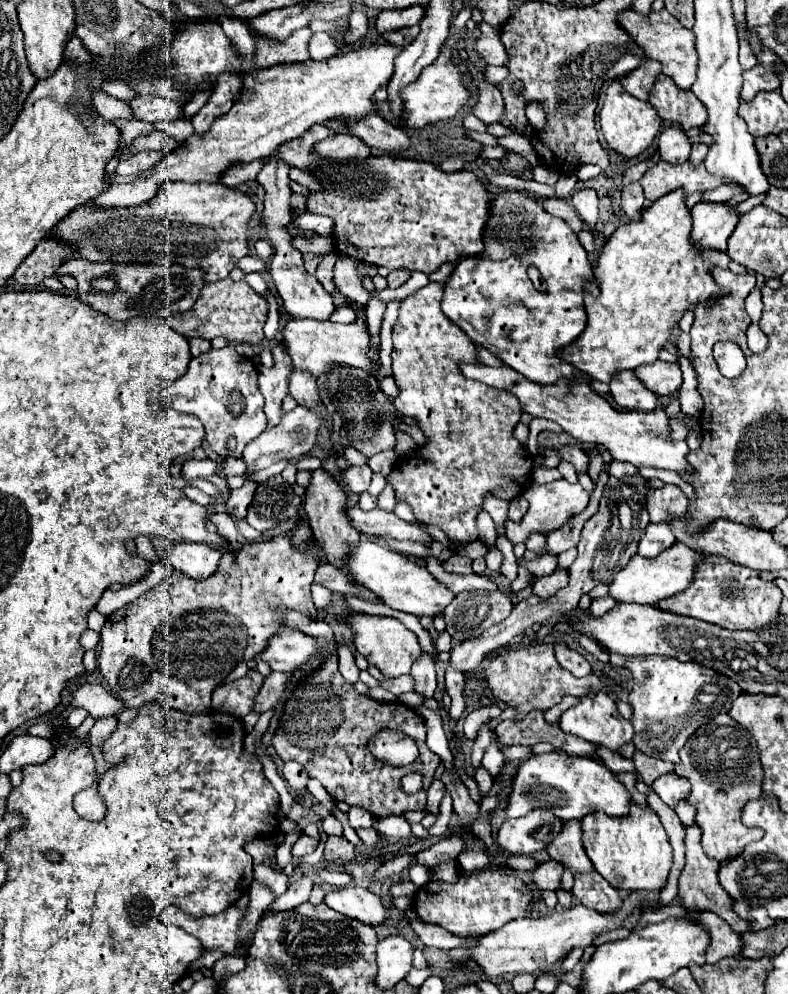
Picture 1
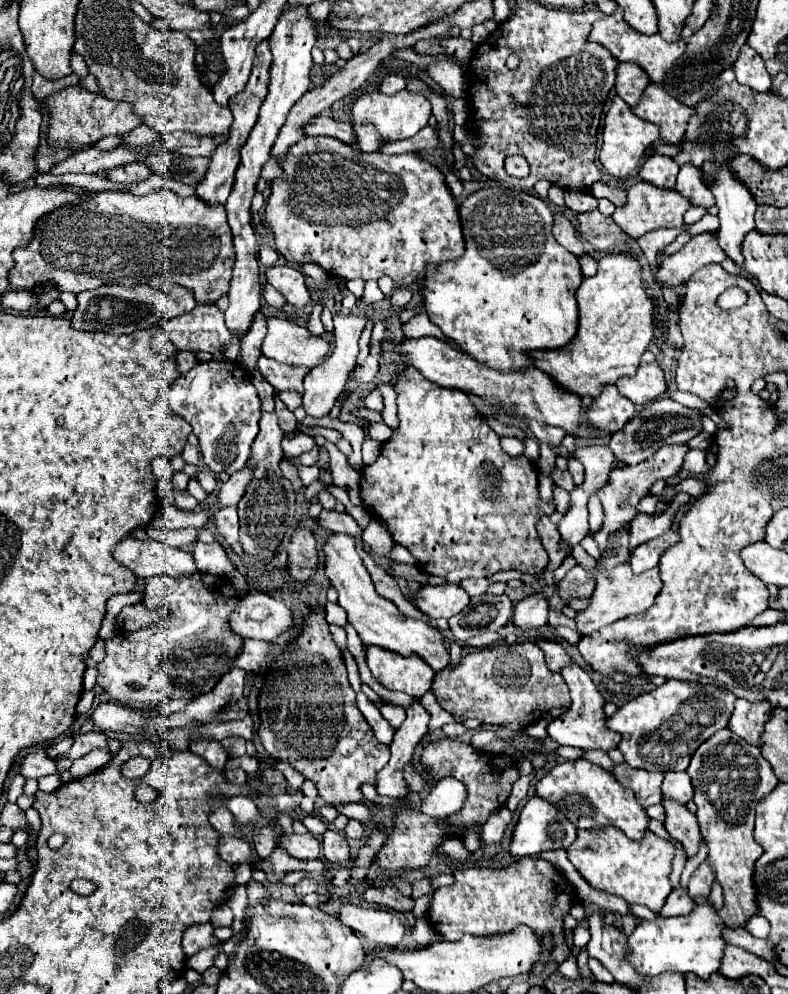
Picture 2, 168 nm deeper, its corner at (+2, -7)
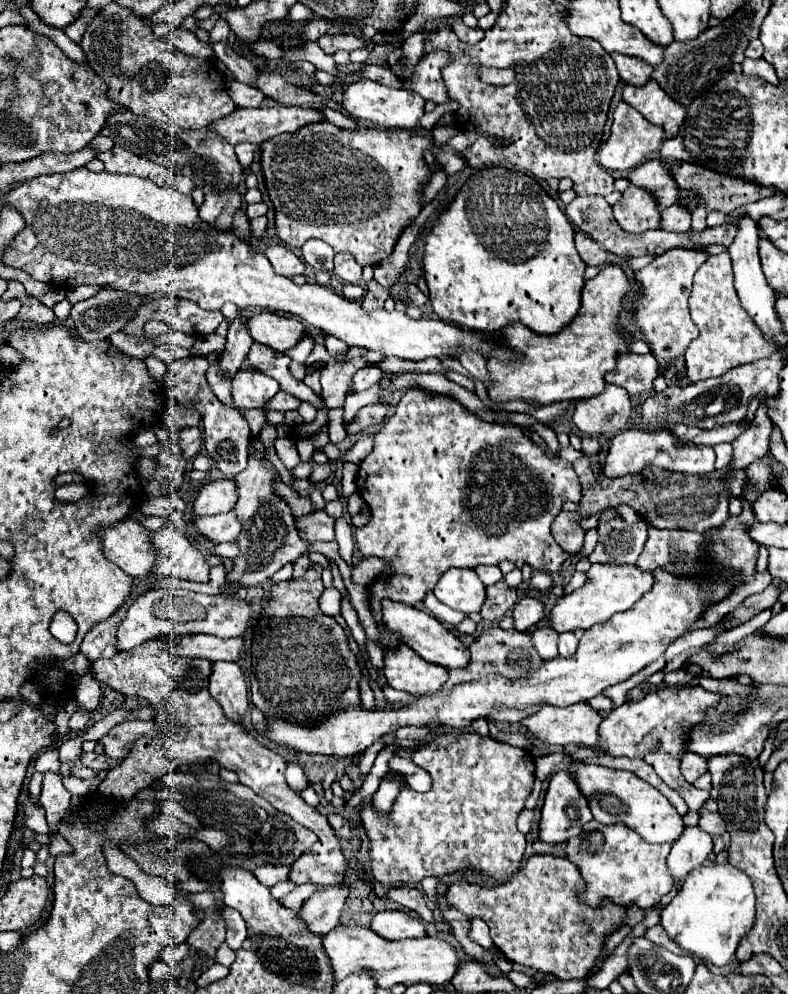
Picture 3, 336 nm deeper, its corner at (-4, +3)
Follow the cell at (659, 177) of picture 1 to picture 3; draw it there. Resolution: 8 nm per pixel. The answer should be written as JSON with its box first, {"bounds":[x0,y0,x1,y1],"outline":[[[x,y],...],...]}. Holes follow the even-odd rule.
{"bounds":[614,184,662,232],"outline":[[[630,184],[622,198],[614,204],[614,218],[628,232],[644,232],[650,228],[660,228],[662,224],[656,196],[634,184]]]}

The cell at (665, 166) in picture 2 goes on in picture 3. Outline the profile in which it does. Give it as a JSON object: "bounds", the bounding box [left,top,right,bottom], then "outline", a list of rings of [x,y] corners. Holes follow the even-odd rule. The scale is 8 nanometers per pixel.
{"bounds":[628,158,680,210],"outline":[[[664,158],[646,160],[638,168],[634,168],[628,176],[628,180],[632,184],[652,188],[652,192],[656,192],[656,198],[660,200],[660,210],[674,204],[676,196],[680,194],[680,188],[678,188],[676,180],[672,178],[672,174],[664,162],[666,162]]]}

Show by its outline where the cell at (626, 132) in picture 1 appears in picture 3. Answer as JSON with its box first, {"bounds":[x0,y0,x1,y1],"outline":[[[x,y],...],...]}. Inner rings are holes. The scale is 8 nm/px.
{"bounds":[598,102,664,170],"outline":[[[620,102],[614,110],[614,124],[612,124],[612,134],[606,140],[604,148],[598,152],[600,164],[608,170],[634,170],[640,166],[652,152],[656,152],[662,144],[664,130],[658,124],[648,122],[636,108],[632,108],[628,102]]]}

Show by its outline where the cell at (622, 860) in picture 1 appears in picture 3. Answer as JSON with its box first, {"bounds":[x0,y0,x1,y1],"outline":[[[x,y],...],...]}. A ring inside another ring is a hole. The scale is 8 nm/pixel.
{"bounds":[566,820,674,908],"outline":[[[596,820],[584,824],[582,832],[570,838],[566,846],[568,860],[578,866],[582,878],[588,884],[586,892],[580,894],[580,900],[594,908],[600,906],[600,900],[604,896],[622,906],[634,902],[640,908],[650,908],[658,904],[674,886],[672,876],[666,868],[668,852],[670,844],[648,844],[620,822],[604,826]]]}

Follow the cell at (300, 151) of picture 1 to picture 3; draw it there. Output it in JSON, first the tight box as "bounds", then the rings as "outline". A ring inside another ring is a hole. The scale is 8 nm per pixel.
{"bounds":[262,122,430,266],"outline":[[[330,122],[324,124],[310,124],[308,128],[300,128],[300,132],[294,132],[292,136],[274,136],[272,140],[266,140],[262,144],[262,168],[266,178],[266,188],[270,194],[270,200],[276,208],[276,234],[290,246],[290,248],[302,248],[310,238],[320,238],[326,244],[334,248],[334,252],[348,252],[354,256],[354,260],[360,266],[376,266],[382,264],[390,254],[394,252],[394,246],[398,244],[400,234],[410,228],[416,220],[416,216],[422,210],[422,198],[424,188],[430,182],[430,166],[424,162],[424,152],[430,148],[430,138],[424,132],[408,132],[408,130],[378,130],[378,128],[358,128],[356,132],[342,130]]]}

